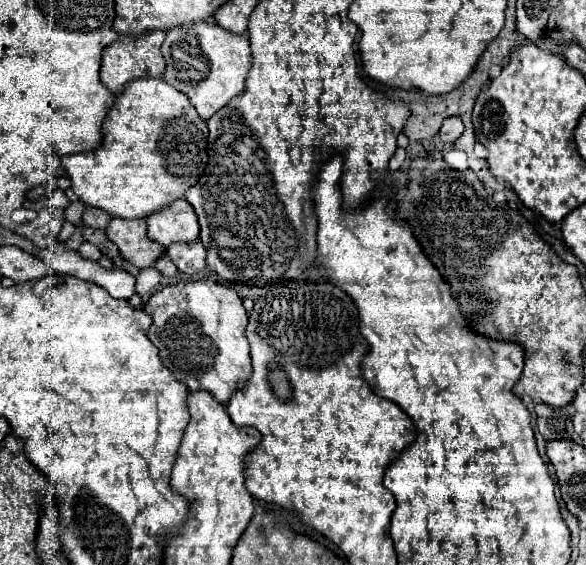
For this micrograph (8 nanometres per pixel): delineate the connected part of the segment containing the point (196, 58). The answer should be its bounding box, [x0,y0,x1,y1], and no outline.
[161,21,251,119]

